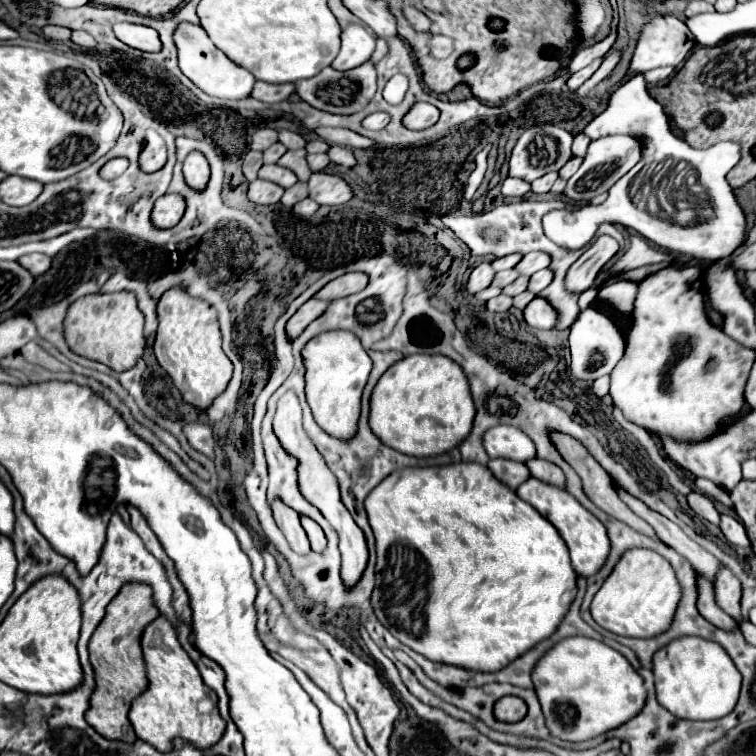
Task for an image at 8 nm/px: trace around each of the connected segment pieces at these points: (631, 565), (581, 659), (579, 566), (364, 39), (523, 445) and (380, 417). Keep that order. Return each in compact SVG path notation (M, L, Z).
M631 550L623 554L611 576L595 594L591 604L591 616L601 628L617 636L649 638L659 636L661 632L665 632L665 628L669 628L669 624L673 622L673 612L677 612L679 600L681 584L669 560L653 550Z
M567 638L555 644L535 666L533 684L543 706L551 736L565 742L585 742L607 734L637 716L645 706L647 688L629 660L593 638Z
M529 478L525 484L521 484L517 488L517 496L521 500L529 502L543 518L547 518L559 530L561 538L569 546L573 570L579 576L589 578L589 576L597 574L603 568L603 564L605 564L605 560L611 552L611 540L609 540L609 534L607 534L607 528L585 506L581 506L577 500L573 500L573 496L567 490L559 490L555 486L543 484L537 478Z
M351 24L341 32L341 52L331 66L337 68L339 72L353 70L361 62L365 64L365 60L369 60L373 52L375 52L375 38L367 34L359 24Z
M511 426L489 428L489 432L483 436L483 446L489 458L507 458L521 464L535 458L535 444L531 438L525 436L519 428Z
M415 354L415 356L407 356L399 360L397 364L393 364L377 382L373 396L371 396L369 424L371 424L371 430L377 436L381 436L383 444L397 448L397 452L403 452L415 458L429 458L429 456L445 454L453 450L455 446L459 446L469 436L475 414L477 412L475 412L473 396L469 392L469 382L461 366L445 356Z

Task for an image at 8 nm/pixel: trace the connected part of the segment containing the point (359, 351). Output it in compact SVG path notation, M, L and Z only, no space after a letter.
M323 332L315 336L305 348L303 348L303 360L305 360L305 392L307 392L307 404L311 406L313 418L317 424L327 432L329 436L337 440L353 440L359 428L359 416L361 416L361 396L363 388L371 374L371 358L363 350L357 336L351 332Z

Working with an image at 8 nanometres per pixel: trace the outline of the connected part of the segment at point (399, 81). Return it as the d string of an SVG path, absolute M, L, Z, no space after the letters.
M397 74L397 76L393 76L393 78L387 82L387 86L385 86L385 90L383 90L383 98L385 98L389 104L401 104L403 98L405 98L407 88L409 88L409 80L407 80L403 74Z

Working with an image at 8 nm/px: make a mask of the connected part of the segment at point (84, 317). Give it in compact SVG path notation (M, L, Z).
M131 292L115 294L89 294L67 310L65 318L65 338L71 350L89 360L101 362L115 372L131 370L139 358L145 354L147 338L143 334L145 318L137 308L137 300Z

